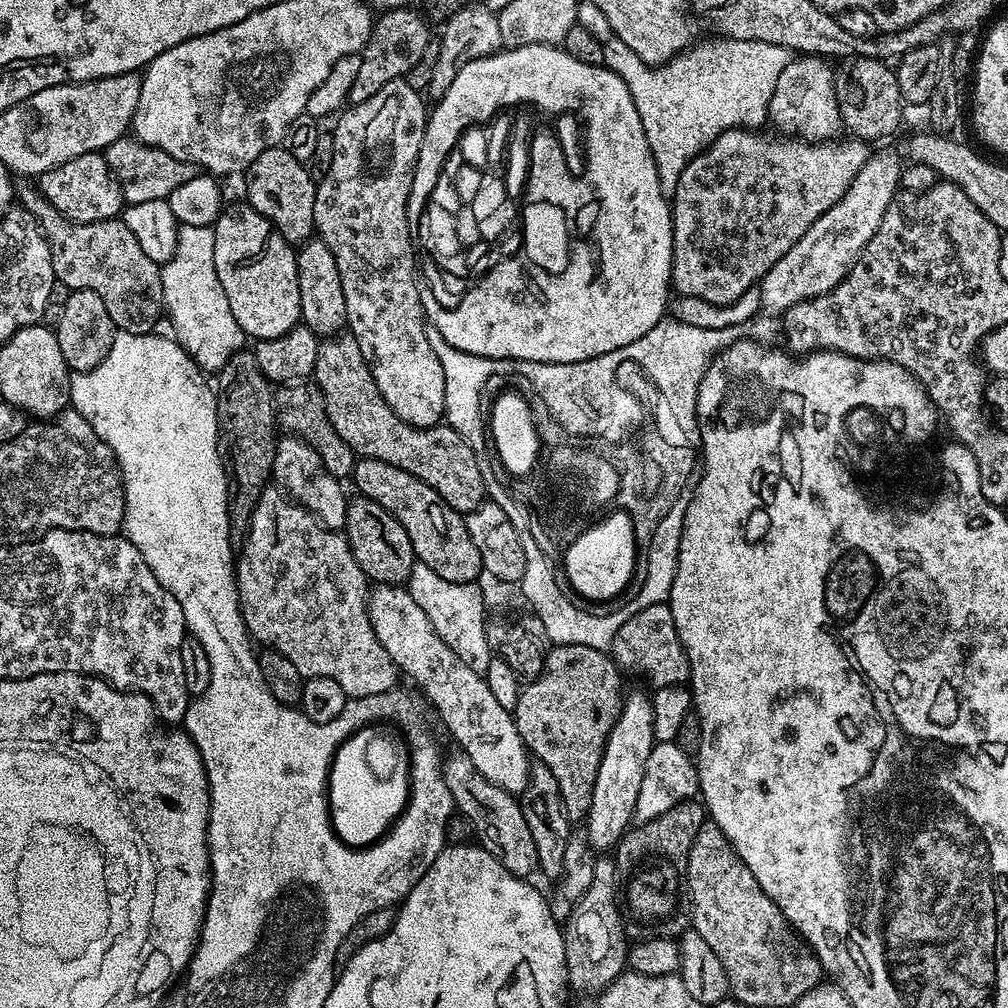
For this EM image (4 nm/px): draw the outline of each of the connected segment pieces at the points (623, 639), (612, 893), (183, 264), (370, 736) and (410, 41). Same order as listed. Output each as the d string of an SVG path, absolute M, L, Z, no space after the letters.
M667 603L646 606L646 610L639 610L638 614L634 614L634 618L622 622L618 634L614 634L610 655L625 673L637 672L638 675L645 676L652 683L653 689L689 683L686 650L678 638L674 614Z
M597 859L594 879L590 882L586 894L582 894L582 898L576 904L576 909L572 911L572 929L564 932L568 982L575 991L577 988L580 992L599 994L626 971L630 940L624 937L624 920L620 917L622 904L618 897L621 892L622 881L619 872L616 871L615 859Z
M183 226L178 234L178 246L174 254L162 265L162 294L166 316L172 319L171 331L177 344L181 344L188 352L189 358L197 364L205 374L218 374L230 362L234 353L245 347L246 337L242 326L238 326L234 314L230 310L230 302L226 302L226 290L222 290L222 282L218 282L218 270L214 270L214 234L206 226Z
M384 722L359 728L349 740L341 744L328 773L328 817L332 819L332 829L344 844L351 848L366 848L375 844L387 833L394 821L404 811L410 795L410 753L408 742L395 727Z
M411 7L394 8L375 21L370 38L363 52L359 53L358 78L354 78L354 86L350 88L349 105L361 104L366 102L366 98L374 98L382 86L405 79L411 68L419 66L420 59L428 52L428 24L412 11Z

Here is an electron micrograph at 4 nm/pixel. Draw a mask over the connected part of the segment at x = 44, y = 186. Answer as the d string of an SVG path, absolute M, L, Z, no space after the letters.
M99 152L82 154L78 158L70 158L70 162L62 162L62 166L54 166L38 177L40 192L66 218L74 222L98 222L114 220L121 215L125 207L124 196L120 192L118 182L108 169Z

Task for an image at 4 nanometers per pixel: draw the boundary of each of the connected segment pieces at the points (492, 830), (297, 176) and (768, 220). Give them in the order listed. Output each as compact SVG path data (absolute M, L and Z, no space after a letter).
M452 750L449 756L447 753L443 757L442 767L446 788L452 795L455 811L459 815L461 812L472 823L479 847L498 858L498 862L502 862L502 866L506 866L510 874L531 877L531 872L537 871L538 850L534 846L534 837L530 835L530 826L526 826L521 801L513 793L502 790L494 786L494 782L482 778L482 774L478 774L474 762L470 762L465 752Z
M281 146L266 150L254 158L254 162L243 173L246 203L258 214L262 214L282 234L287 244L299 246L306 240L313 239L316 223L314 222L314 198L317 183L312 181L307 167L294 158Z
M731 128L722 133L709 148L698 153L691 162L682 170L682 174L676 183L676 189L670 194L670 207L672 210L672 283L671 287L681 292L681 297L691 298L701 304L726 305L735 304L743 294L751 288L757 287L765 274L772 266L804 234L807 228L826 211L834 207L847 188L854 182L855 175L862 170L863 164L870 155L869 145L859 138L833 138L831 140L821 140L819 142L809 142L802 140L798 136L787 134L772 134L772 137L763 136L763 131L749 130L747 128Z

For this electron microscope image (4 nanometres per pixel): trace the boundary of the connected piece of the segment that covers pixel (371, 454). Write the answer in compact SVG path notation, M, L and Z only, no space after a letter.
M337 334L321 339L318 346L318 362L314 362L312 376L322 390L322 398L326 402L326 418L330 418L330 426L338 430L342 442L350 445L357 457L390 462L390 466L398 466L398 470L414 474L414 478L426 482L426 486L430 486L430 490L440 495L455 512L467 514L485 503L484 479L482 470L478 470L481 457L472 449L473 445L446 422L435 424L432 428L416 428L410 422L402 422L402 418L398 418L398 414L390 410L386 398L382 398L382 390L378 390L378 382L374 382L374 374L362 358L362 350L352 335Z

